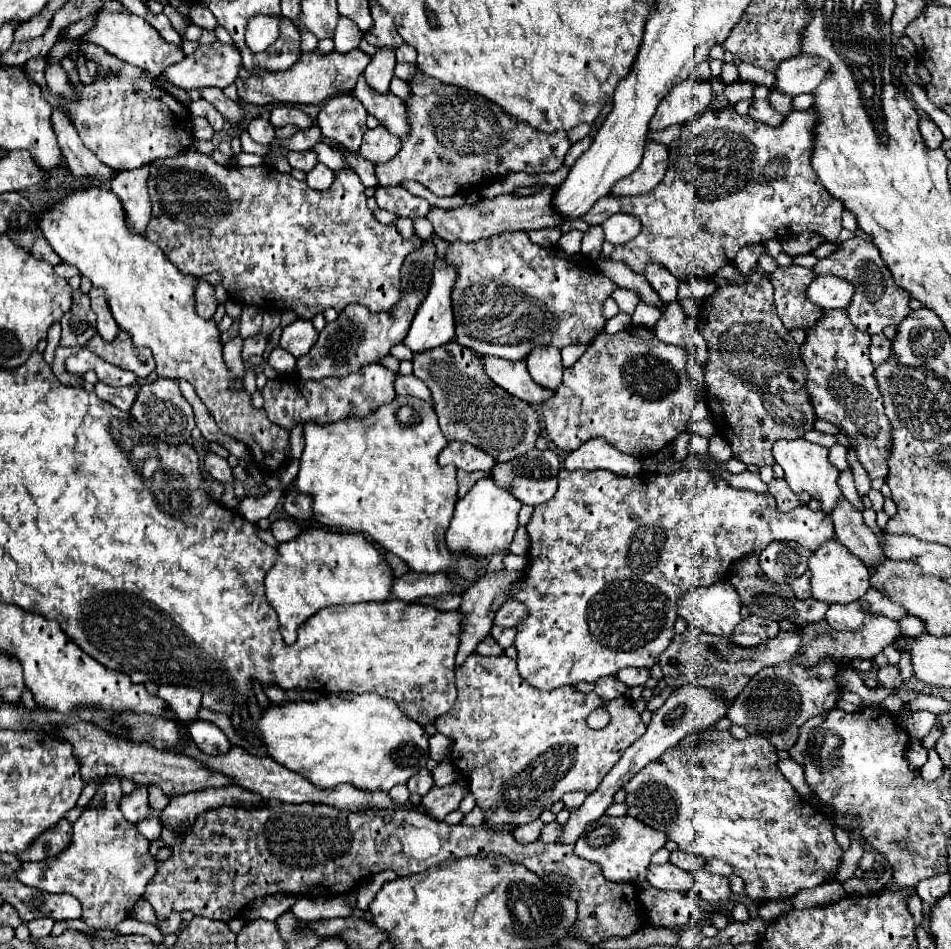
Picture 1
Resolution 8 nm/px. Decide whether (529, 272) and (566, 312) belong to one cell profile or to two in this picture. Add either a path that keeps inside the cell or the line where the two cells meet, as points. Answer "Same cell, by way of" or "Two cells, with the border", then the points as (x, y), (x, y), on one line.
Same cell, by way of (561, 316)

